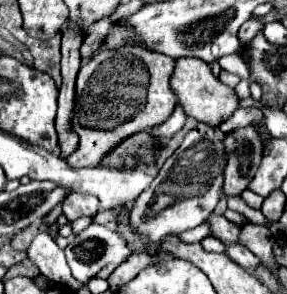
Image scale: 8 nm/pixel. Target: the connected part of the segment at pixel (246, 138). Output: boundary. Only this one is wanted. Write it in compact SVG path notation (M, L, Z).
M253 127L239 129L223 139L227 149L227 167L225 167L225 185L223 191L227 197L241 195L247 189L247 181L255 175L259 167L263 147Z

